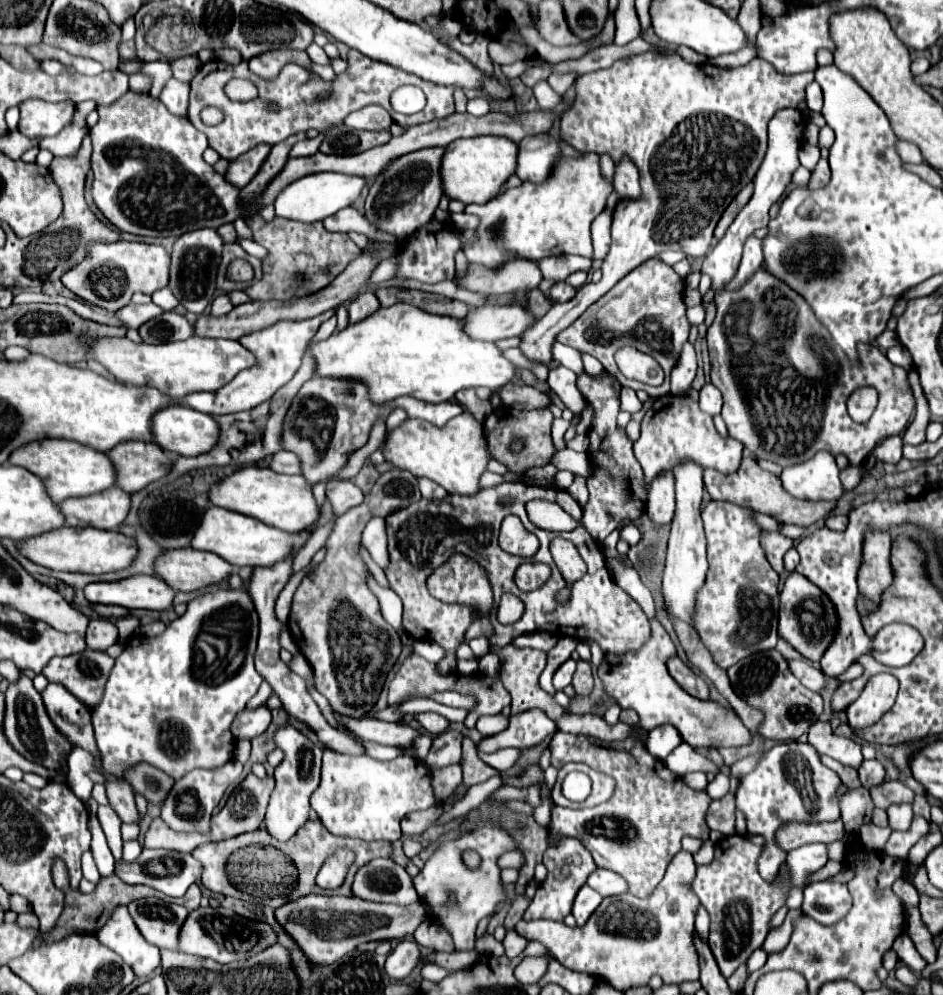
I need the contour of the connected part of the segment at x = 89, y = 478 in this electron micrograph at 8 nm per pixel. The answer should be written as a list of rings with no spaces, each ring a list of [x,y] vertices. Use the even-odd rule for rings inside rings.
[[[44,439],[44,441],[32,441],[28,445],[22,445],[14,449],[14,453],[10,453],[8,463],[20,465],[30,473],[34,473],[36,477],[40,477],[46,487],[46,493],[54,503],[56,501],[60,503],[66,497],[86,497],[110,489],[116,477],[116,469],[104,453],[66,439]]]

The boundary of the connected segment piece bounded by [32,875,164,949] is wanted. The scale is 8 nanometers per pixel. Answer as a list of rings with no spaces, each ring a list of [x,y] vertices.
[[[110,875],[110,877],[102,877],[100,881],[98,881],[98,885],[96,885],[96,889],[92,891],[92,893],[88,893],[88,895],[84,895],[84,893],[80,893],[80,891],[68,891],[66,893],[66,901],[64,901],[64,911],[62,911],[62,915],[58,917],[58,921],[56,921],[56,925],[54,925],[54,929],[50,929],[50,931],[46,931],[46,933],[38,933],[38,937],[34,939],[34,943],[32,943],[32,949],[38,949],[40,945],[48,945],[48,943],[56,943],[56,941],[60,941],[60,939],[64,939],[70,931],[84,931],[84,933],[98,933],[98,929],[102,929],[102,925],[108,921],[108,917],[110,917],[110,913],[112,913],[112,909],[116,907],[116,905],[120,905],[120,903],[124,903],[124,905],[128,905],[130,901],[137,901],[142,897],[151,897],[151,896],[159,896],[159,898],[163,898],[163,893],[156,891],[145,885],[129,885],[128,883],[124,883],[120,877],[116,877],[116,875]]]

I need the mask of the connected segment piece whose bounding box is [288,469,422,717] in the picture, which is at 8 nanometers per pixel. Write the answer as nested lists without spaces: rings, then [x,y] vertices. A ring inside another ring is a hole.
[[[400,469],[382,473],[364,503],[336,519],[324,561],[302,579],[294,593],[288,619],[292,639],[314,669],[316,689],[342,715],[358,717],[376,705],[386,675],[402,653],[400,635],[384,621],[378,599],[366,585],[366,563],[358,555],[362,529],[370,517],[390,515],[420,501],[420,497],[412,473]]]

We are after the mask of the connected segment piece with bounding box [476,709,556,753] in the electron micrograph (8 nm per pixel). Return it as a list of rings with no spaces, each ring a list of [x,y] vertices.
[[[528,709],[528,711],[512,715],[506,731],[492,735],[492,737],[484,737],[476,745],[476,749],[480,753],[494,753],[504,747],[522,749],[522,747],[540,743],[554,729],[556,729],[556,723],[552,719],[548,719],[548,715],[542,713],[542,709]]]

